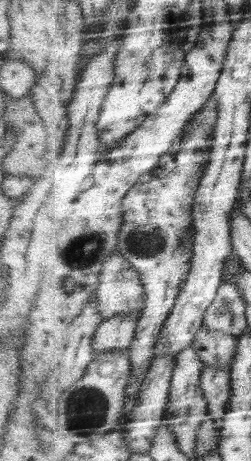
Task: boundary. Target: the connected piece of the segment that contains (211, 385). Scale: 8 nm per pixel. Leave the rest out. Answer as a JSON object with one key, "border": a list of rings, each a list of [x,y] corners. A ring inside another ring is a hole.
{"border":[[[207,366],[203,375],[203,390],[209,403],[209,415],[219,423],[229,414],[235,396],[230,370],[216,371]]]}

